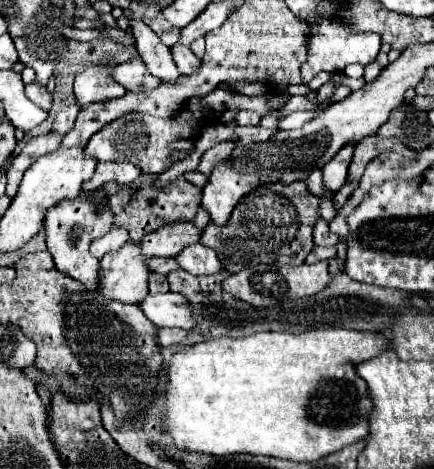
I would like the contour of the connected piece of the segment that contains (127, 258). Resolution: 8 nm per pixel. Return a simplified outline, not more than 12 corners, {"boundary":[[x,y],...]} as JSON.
{"boundary":[[140,243],[100,259],[104,297],[140,303],[148,295]]}

